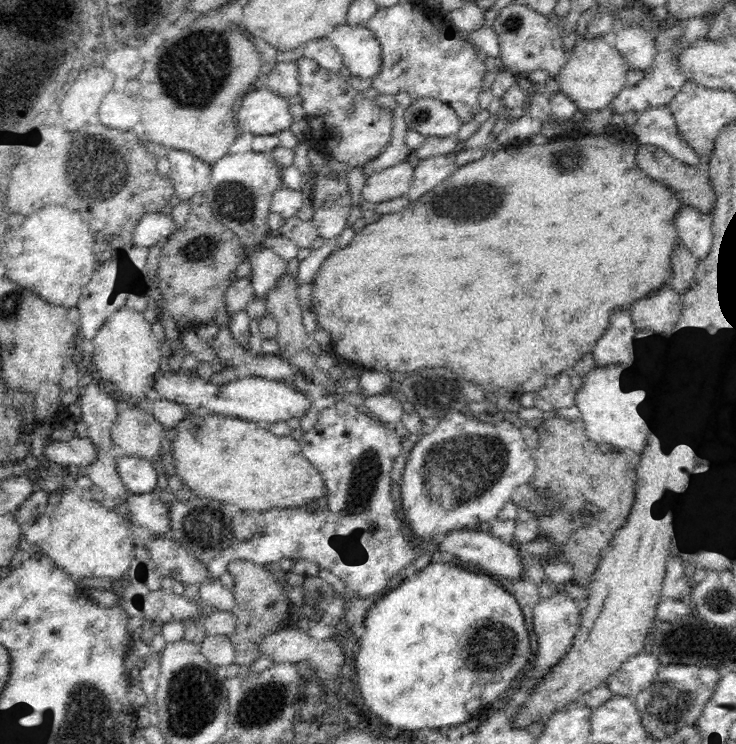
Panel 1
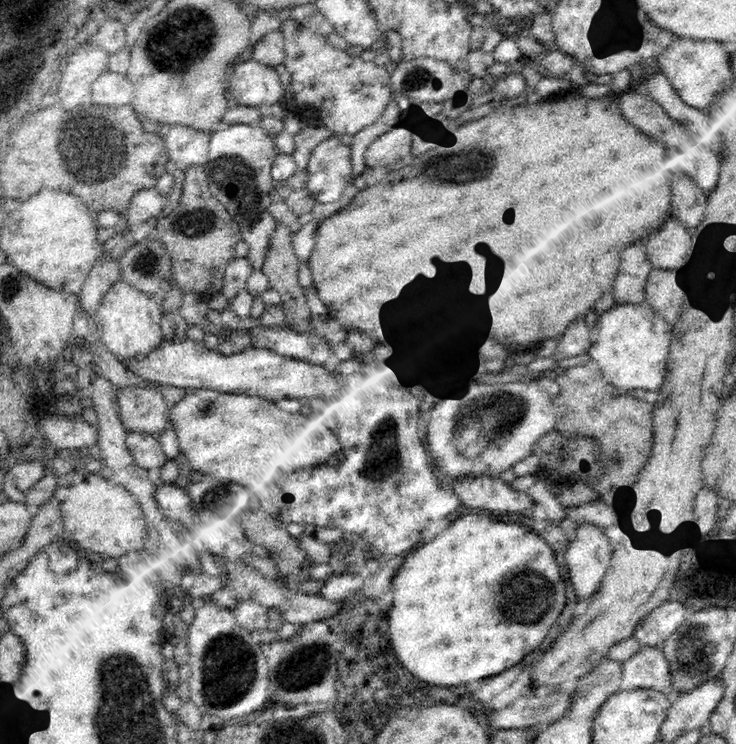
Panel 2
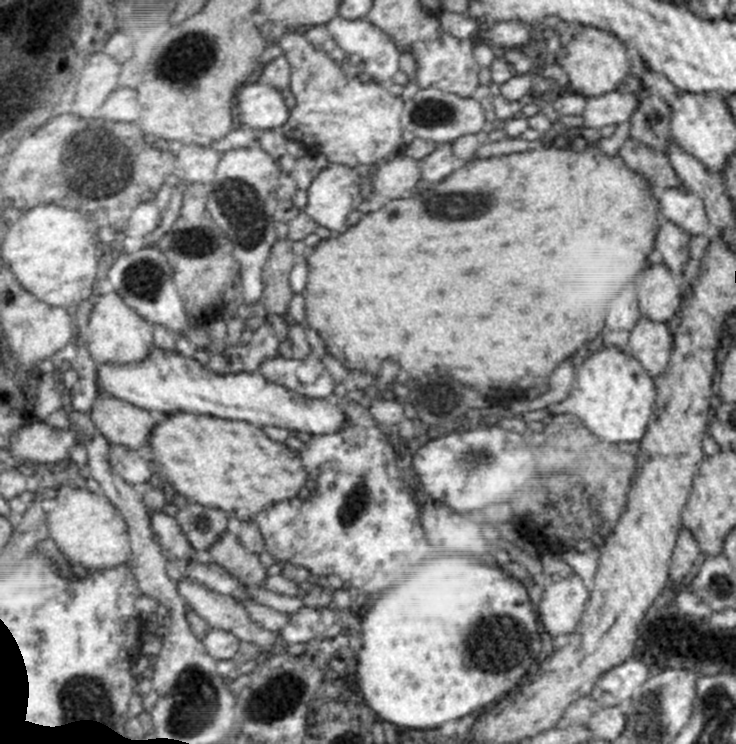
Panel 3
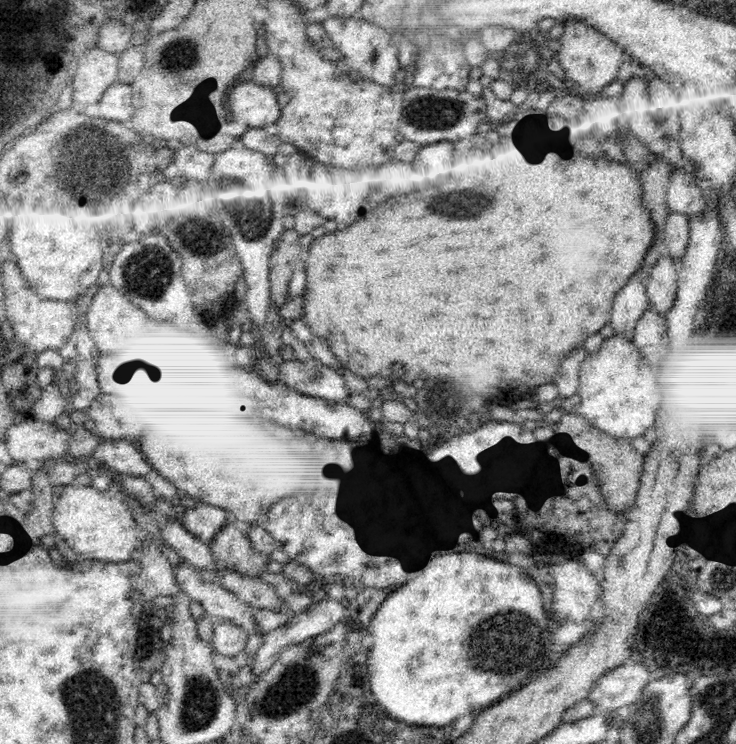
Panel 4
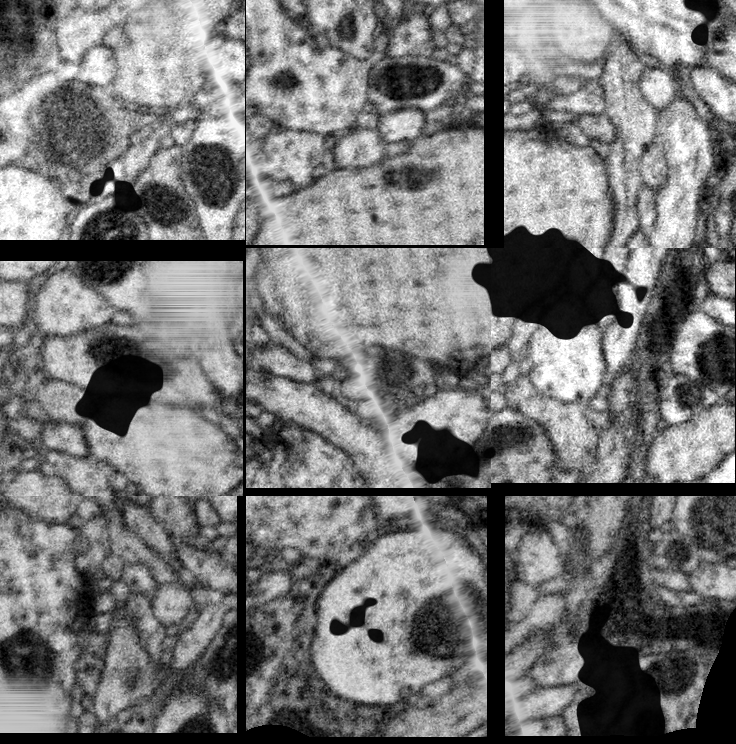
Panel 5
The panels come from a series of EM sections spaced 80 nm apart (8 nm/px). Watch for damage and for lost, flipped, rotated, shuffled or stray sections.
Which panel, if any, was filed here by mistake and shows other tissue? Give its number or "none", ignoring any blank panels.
none

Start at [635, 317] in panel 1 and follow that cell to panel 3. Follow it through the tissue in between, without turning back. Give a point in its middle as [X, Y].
[658, 290]

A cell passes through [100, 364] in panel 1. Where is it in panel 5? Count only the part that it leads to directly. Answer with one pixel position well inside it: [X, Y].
[65, 305]

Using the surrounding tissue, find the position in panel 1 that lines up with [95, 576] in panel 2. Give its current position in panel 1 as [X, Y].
[76, 592]

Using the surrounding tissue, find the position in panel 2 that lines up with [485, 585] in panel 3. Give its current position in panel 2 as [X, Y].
[513, 538]

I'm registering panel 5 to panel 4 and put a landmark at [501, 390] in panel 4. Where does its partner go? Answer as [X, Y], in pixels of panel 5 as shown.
[452, 360]

